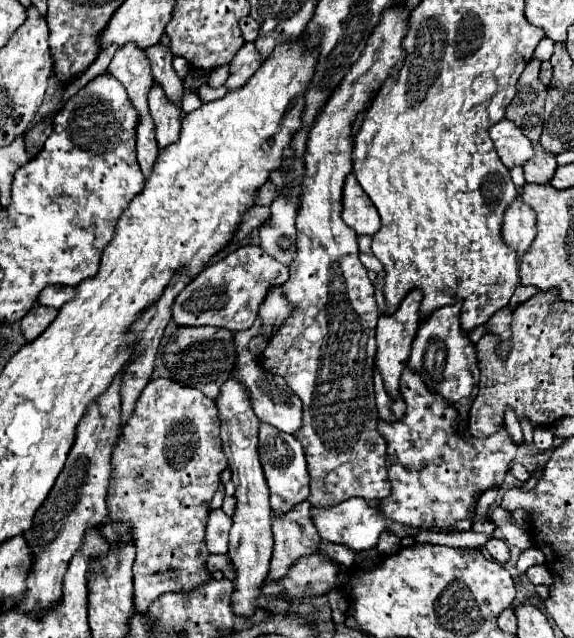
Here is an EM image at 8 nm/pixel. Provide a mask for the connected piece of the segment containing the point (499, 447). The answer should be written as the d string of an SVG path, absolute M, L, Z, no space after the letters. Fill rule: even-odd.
M405 367L401 377L401 397L407 403L407 415L395 423L379 421L379 433L387 441L387 451L389 451L387 469L391 479L391 495L383 499L383 503L379 503L381 513L387 519L393 519L417 529L433 529L433 527L449 529L461 519L473 519L475 517L473 503L477 495L491 489L495 483L503 483L519 447L511 441L505 427L487 439L475 439L469 433L467 437L461 437L453 429L453 423L457 421L457 411L449 407L443 401L443 397L431 393L427 385L419 379L419 375L411 373L409 367Z

